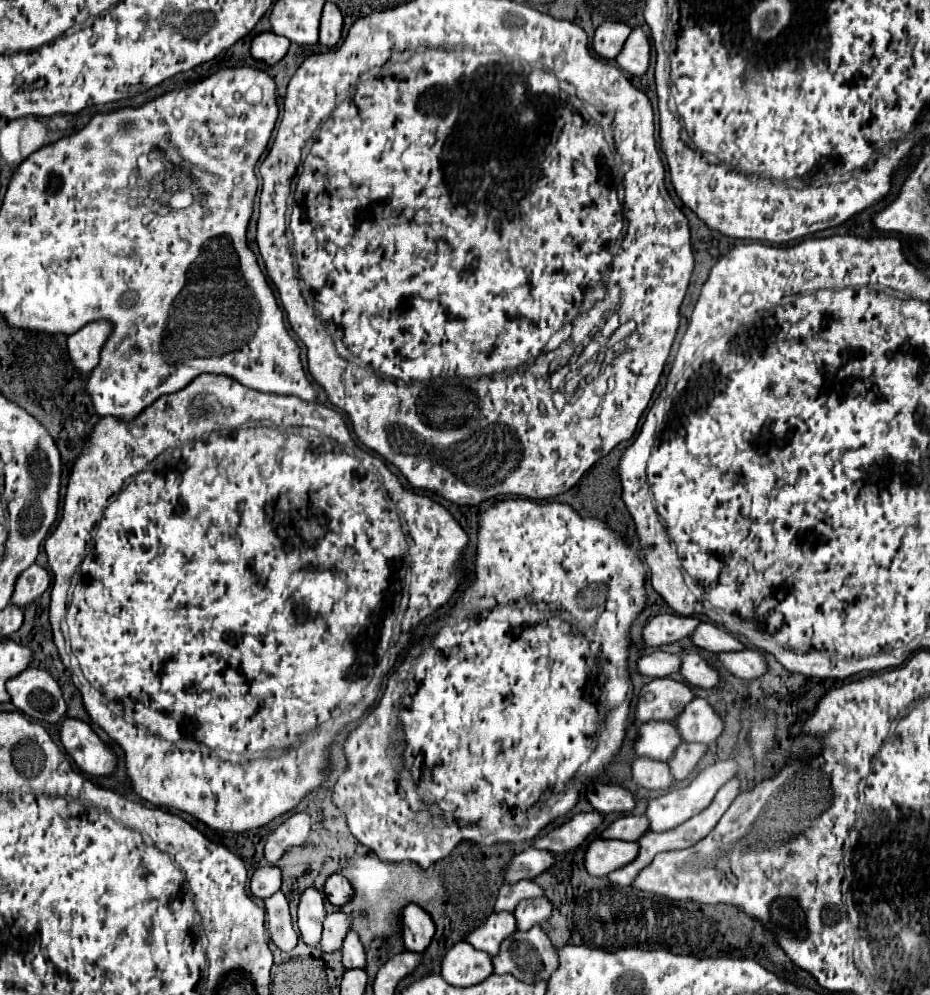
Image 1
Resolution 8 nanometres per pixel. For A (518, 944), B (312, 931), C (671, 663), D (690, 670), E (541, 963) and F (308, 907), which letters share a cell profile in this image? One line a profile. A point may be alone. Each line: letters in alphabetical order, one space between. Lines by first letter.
A E
B F
C
D

